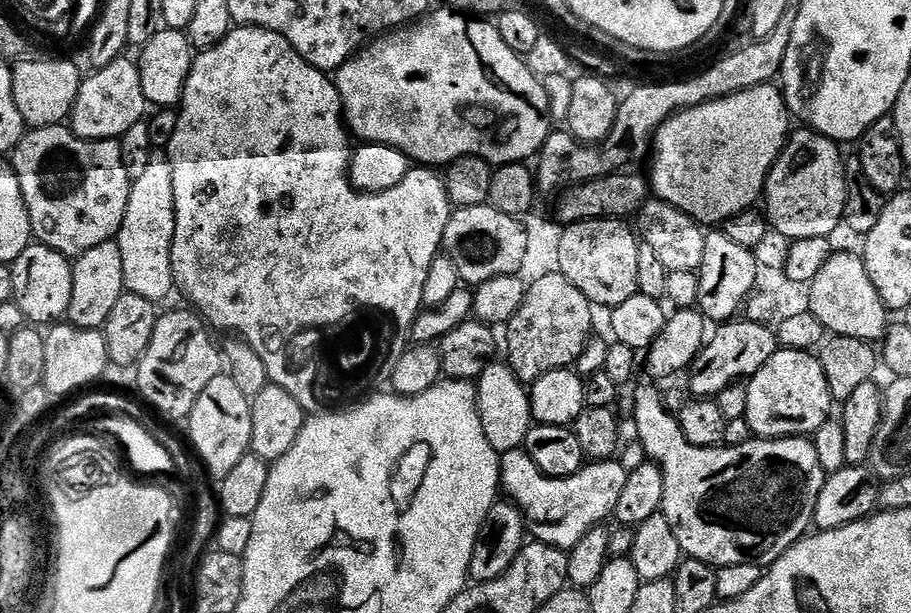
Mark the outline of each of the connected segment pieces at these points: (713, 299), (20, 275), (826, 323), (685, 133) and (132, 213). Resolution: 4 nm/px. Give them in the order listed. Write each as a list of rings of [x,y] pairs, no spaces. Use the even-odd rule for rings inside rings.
[[[712,230],[705,235],[704,253],[696,277],[698,298],[695,302],[695,307],[705,321],[728,322],[737,315],[736,310],[741,309],[752,292],[756,268],[753,249],[730,242],[730,238],[726,238],[720,230]]]
[[[39,242],[29,244],[28,248],[22,250],[22,254],[18,254],[18,258],[12,261],[10,265],[12,269],[12,299],[22,310],[25,321],[29,325],[51,326],[67,317],[68,307],[70,306],[70,294],[72,293],[72,265],[73,261],[69,257]]]
[[[833,251],[811,284],[807,285],[807,289],[811,313],[832,336],[867,342],[879,341],[884,336],[890,324],[890,312],[881,302],[878,292],[867,277],[866,266],[855,251]]]
[[[769,82],[760,84],[757,88],[751,88],[745,92],[739,92],[733,96],[727,96],[721,100],[710,100],[706,104],[700,104],[697,108],[685,108],[683,112],[676,113],[656,131],[654,143],[650,148],[650,160],[652,158],[652,176],[650,175],[650,188],[657,201],[664,201],[672,204],[676,208],[692,217],[701,225],[712,224],[708,226],[716,226],[721,222],[737,216],[739,212],[747,212],[753,207],[755,200],[761,199],[766,177],[773,162],[780,157],[780,152],[784,149],[785,143],[790,135],[790,127],[788,128],[788,120],[790,121],[790,113],[787,104],[784,103],[784,93],[775,83]]]
[[[153,155],[141,176],[132,182],[118,243],[122,250],[124,287],[129,292],[163,302],[174,292],[172,279],[172,243],[174,242],[174,178],[172,166],[163,155]]]

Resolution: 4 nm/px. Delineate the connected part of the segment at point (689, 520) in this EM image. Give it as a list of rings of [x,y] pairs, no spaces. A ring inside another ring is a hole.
[[[640,388],[636,392],[636,432],[648,455],[645,457],[658,464],[664,476],[660,510],[667,518],[681,553],[691,560],[706,562],[716,568],[742,564],[740,556],[735,555],[733,550],[732,536],[728,536],[728,532],[720,532],[720,528],[708,528],[708,524],[700,524],[696,505],[708,484],[723,478],[732,464],[739,464],[743,456],[752,452],[752,448],[747,448],[743,443],[739,446],[706,448],[692,445],[680,432],[677,417],[664,409],[659,394],[652,388]]]

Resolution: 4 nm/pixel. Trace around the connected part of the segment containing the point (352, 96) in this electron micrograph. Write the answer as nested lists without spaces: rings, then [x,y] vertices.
[[[441,6],[437,12],[429,11],[423,18],[411,24],[373,39],[337,70],[334,74],[334,83],[337,92],[340,93],[342,115],[346,121],[346,127],[353,137],[361,136],[359,138],[361,141],[370,144],[394,146],[405,152],[409,160],[423,162],[428,166],[436,166],[432,164],[447,166],[454,160],[460,160],[463,156],[481,156],[493,166],[524,162],[529,159],[527,156],[535,157],[539,153],[550,131],[548,92],[546,89],[540,88],[542,80],[528,69],[525,57],[506,46],[495,23],[484,18],[469,18],[447,6]]]

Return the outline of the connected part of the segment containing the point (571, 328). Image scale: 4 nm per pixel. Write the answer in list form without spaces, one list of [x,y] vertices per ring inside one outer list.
[[[552,270],[527,285],[524,301],[506,325],[506,363],[522,382],[531,382],[559,368],[572,368],[584,352],[592,332],[592,301],[558,270]]]

